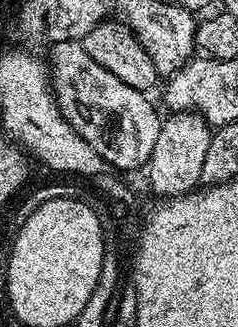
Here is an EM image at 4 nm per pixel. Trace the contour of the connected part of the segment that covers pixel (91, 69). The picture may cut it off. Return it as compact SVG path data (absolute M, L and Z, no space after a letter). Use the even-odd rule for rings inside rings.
M64 41L52 46L48 52L51 88L63 119L71 123L83 140L91 143L106 166L117 171L148 166L163 120L162 114L157 114L156 107L145 98L148 96L140 89L127 87L123 79L115 79L107 67L99 67L80 41Z

